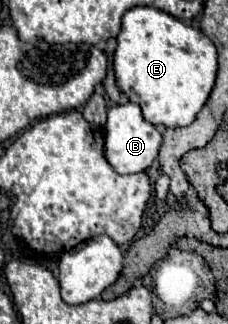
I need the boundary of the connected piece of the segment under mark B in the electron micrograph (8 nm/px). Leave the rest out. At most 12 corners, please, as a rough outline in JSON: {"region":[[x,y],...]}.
{"region":[[114,105],[104,157],[120,175],[146,171],[160,131],[138,105]]}

